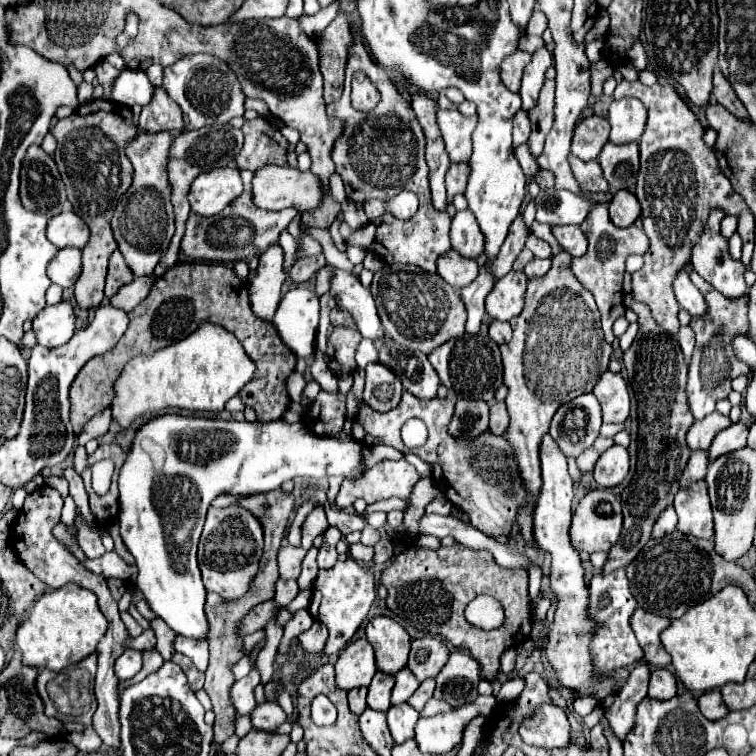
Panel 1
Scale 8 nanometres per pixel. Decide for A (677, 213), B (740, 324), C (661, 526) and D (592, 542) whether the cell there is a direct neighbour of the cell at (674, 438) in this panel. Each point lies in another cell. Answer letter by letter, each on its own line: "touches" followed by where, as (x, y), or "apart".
A: touches (652, 315)
B: touches (686, 393)
C: touches (658, 517)
D: touches (621, 526)

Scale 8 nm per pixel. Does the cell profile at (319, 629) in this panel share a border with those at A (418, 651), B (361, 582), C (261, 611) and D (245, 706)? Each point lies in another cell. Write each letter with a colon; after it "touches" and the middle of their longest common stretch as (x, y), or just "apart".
A: apart
B: touches (326, 637)
C: apart
D: apart

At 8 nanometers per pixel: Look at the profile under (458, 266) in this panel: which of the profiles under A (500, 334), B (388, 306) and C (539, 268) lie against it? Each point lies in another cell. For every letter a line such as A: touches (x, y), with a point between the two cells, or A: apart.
A: apart
B: touches (446, 281)
C: apart

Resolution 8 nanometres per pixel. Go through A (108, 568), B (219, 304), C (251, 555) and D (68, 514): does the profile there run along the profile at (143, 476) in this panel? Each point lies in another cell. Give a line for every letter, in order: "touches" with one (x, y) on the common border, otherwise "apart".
A: touches (136, 573)
B: touches (269, 420)
C: touches (203, 524)
D: apart

